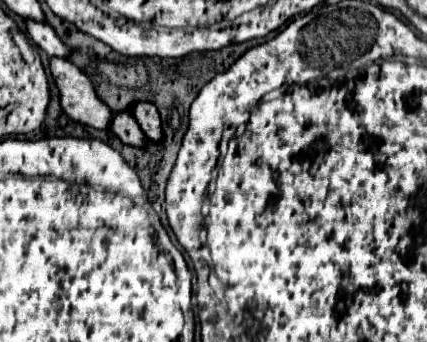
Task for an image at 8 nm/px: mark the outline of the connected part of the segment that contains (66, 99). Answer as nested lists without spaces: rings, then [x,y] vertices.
[[[52,56],[50,72],[60,92],[60,106],[68,118],[92,128],[108,128],[110,108],[96,96],[90,80],[72,62]]]

